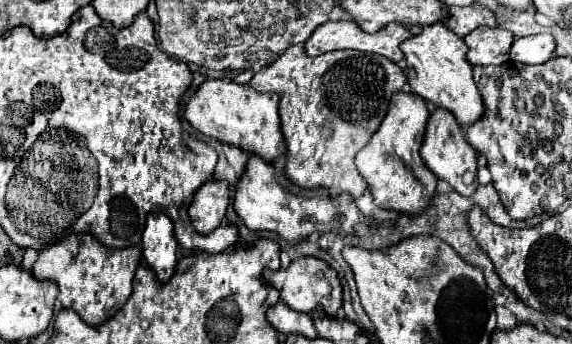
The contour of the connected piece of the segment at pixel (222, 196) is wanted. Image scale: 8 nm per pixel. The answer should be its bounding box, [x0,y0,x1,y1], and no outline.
[188,180,230,234]

